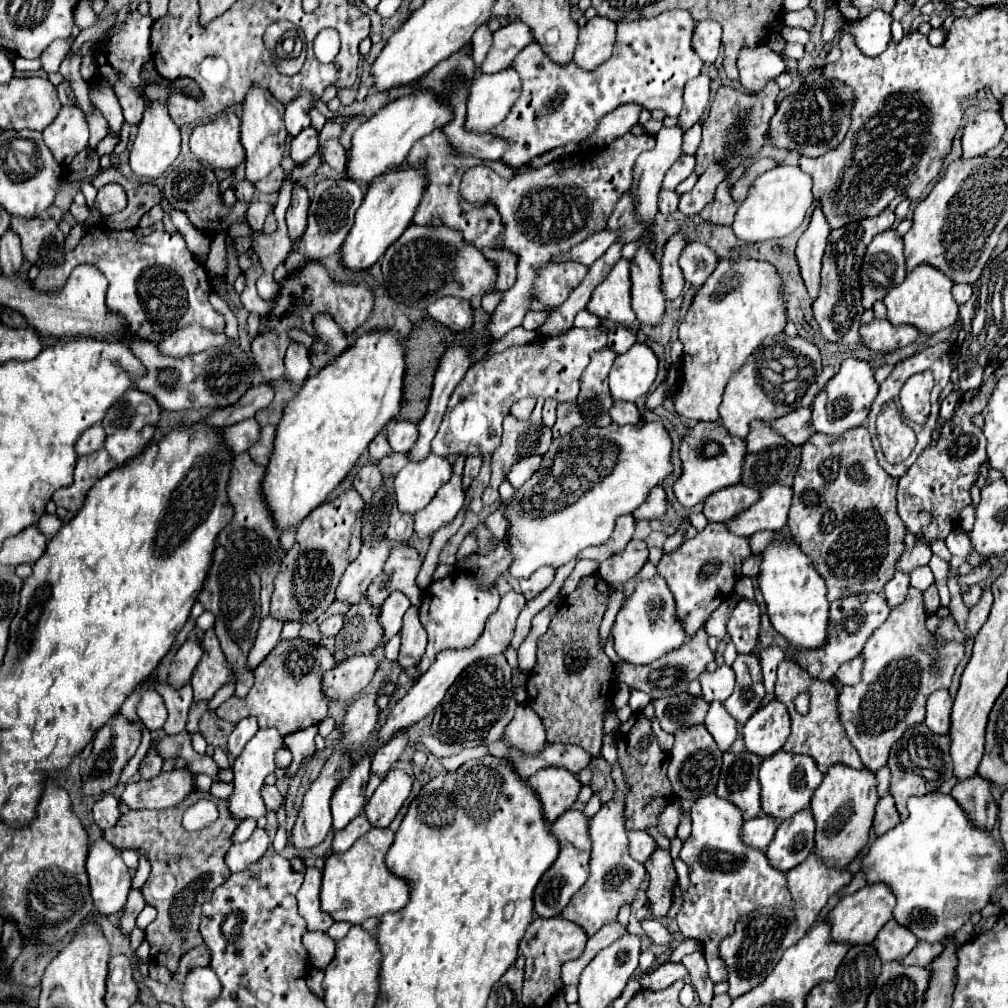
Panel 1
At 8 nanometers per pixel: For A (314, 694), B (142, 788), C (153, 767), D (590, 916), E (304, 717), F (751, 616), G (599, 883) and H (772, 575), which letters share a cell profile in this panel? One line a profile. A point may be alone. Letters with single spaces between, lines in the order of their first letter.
A E
B
C
D G
F
H

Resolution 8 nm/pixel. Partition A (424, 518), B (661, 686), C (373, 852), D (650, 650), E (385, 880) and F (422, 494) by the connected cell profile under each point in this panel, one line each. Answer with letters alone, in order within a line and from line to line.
A
B
C E
D
F

